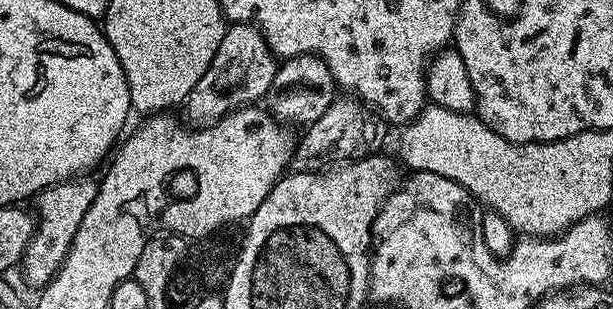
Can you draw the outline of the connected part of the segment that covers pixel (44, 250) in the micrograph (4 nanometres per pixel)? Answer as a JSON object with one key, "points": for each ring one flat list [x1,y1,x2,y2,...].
{"points":[[78,176,68,182,60,182,58,186,48,186,36,195,35,229,19,263,19,271,21,270,26,284,33,292,44,290,45,285,61,270,67,252,75,240,75,232,79,224,83,224,83,216,87,208,91,208,91,200,95,200,97,185,98,183,89,179,89,176]]}

